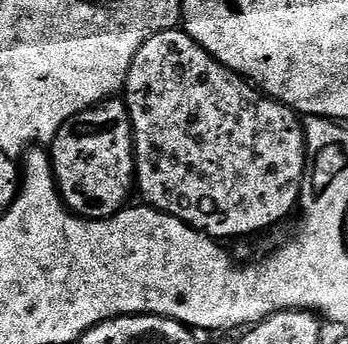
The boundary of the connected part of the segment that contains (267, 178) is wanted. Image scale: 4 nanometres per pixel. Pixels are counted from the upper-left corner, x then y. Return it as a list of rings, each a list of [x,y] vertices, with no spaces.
[[[178,27],[176,29],[168,29],[163,31],[159,35],[155,35],[151,39],[147,39],[147,43],[143,43],[143,47],[139,47],[139,51],[135,55],[135,59],[131,63],[129,68],[129,74],[125,80],[125,87],[123,90],[123,100],[125,105],[129,109],[129,118],[133,124],[133,147],[135,150],[135,156],[137,158],[137,175],[135,178],[136,188],[139,190],[139,197],[141,193],[140,200],[144,204],[157,209],[160,213],[169,213],[172,217],[177,217],[183,223],[187,223],[192,227],[192,229],[198,229],[200,233],[206,233],[207,236],[214,239],[225,239],[221,237],[249,237],[252,233],[261,233],[264,229],[269,229],[272,225],[277,225],[289,212],[296,210],[298,208],[301,199],[301,182],[305,175],[305,170],[307,168],[307,154],[305,151],[305,127],[302,118],[298,115],[294,109],[288,109],[283,103],[279,103],[273,97],[267,97],[256,85],[252,85],[250,81],[245,80],[235,71],[231,71],[223,63],[219,63],[215,58],[207,52],[203,47],[199,47],[199,43],[195,43],[195,39],[191,39],[191,35],[187,35],[184,28]]]

